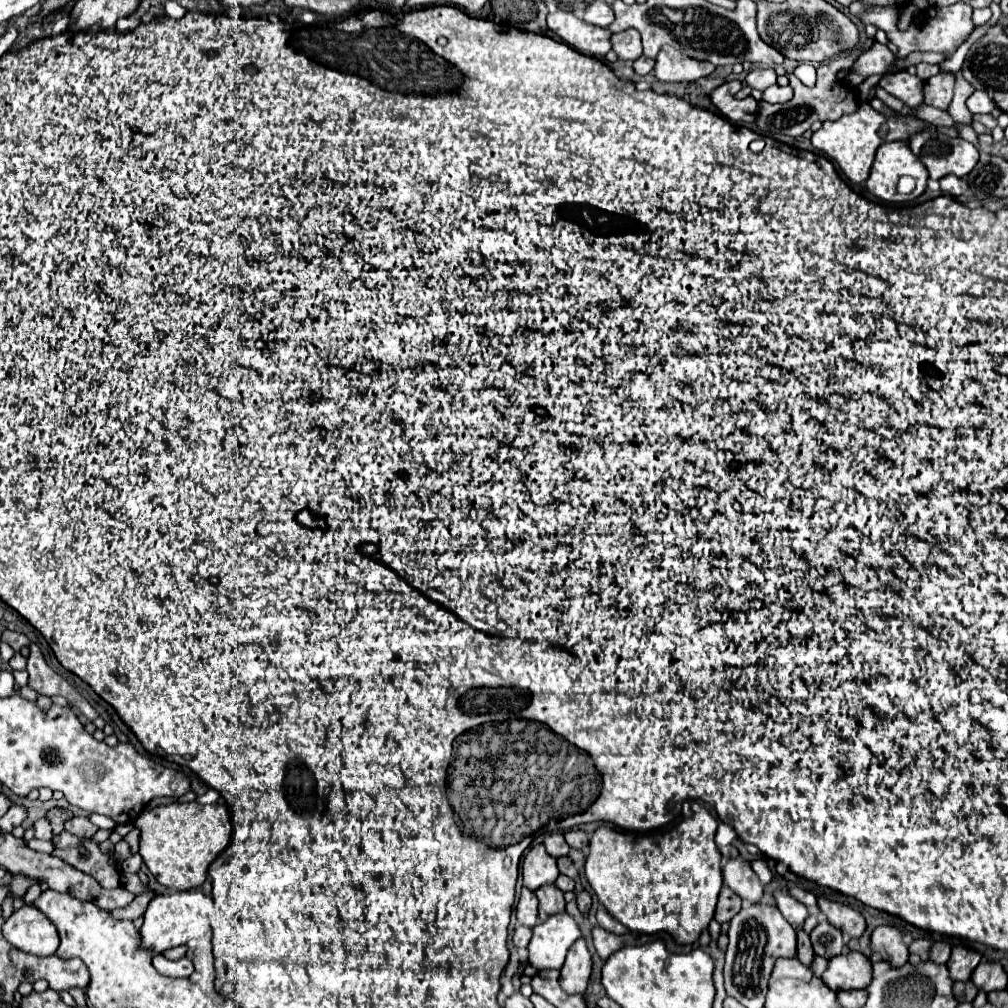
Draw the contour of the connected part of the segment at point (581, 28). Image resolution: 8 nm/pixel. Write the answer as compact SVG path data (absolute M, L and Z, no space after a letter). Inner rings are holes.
M573 12L549 14L547 26L551 32L555 32L561 40L565 40L571 48L575 48L581 54L603 58L611 50L611 44L609 44L611 32L579 20Z

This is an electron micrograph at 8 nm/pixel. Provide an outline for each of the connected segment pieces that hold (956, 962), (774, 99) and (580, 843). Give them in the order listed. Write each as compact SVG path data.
M955 946L951 952L951 958L947 962L947 968L949 968L949 974L953 980L967 982L979 962L981 962L981 954L977 950L973 950L969 946Z
M773 84L763 92L763 100L771 102L771 104L779 104L779 102L789 102L793 98L793 88L791 86L779 86Z
M569 830L565 832L565 840L571 848L577 848L577 850L585 850L589 840L587 840L587 834L583 830Z

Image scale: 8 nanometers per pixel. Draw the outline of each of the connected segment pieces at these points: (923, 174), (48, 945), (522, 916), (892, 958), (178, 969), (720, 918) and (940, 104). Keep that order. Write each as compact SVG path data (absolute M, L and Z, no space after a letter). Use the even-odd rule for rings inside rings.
M889 142L879 146L865 186L873 196L885 202L911 202L925 192L927 178L929 174L925 166L905 142ZM901 176L911 176L917 180L917 186L909 196L901 196L895 190Z
M23 906L3 924L3 936L21 952L35 956L51 956L59 946L55 926L35 906Z
M529 888L521 890L521 898L519 898L519 904L517 904L515 916L517 916L519 924L531 926L531 928L537 924L537 896Z
M891 926L875 928L873 936L871 936L871 946L893 968L901 968L909 958L909 952L907 952L907 946L903 942L901 932L897 928L891 928Z
M161 954L153 958L153 966L155 966L155 970L159 974L169 976L169 978L187 978L193 972L193 964L187 958L181 958L177 962L171 962L171 960L167 960Z
M723 886L719 900L717 900L717 908L715 908L715 920L719 924L729 922L741 910L741 904L743 904L743 900L731 888Z
M945 72L925 80L925 104L935 106L939 110L947 110L953 100L953 84L955 78Z

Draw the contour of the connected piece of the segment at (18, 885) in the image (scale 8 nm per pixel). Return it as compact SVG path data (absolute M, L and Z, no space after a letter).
M13 876L13 882L11 882L11 890L15 896L23 896L25 890L35 884L31 878L25 878L25 876Z

